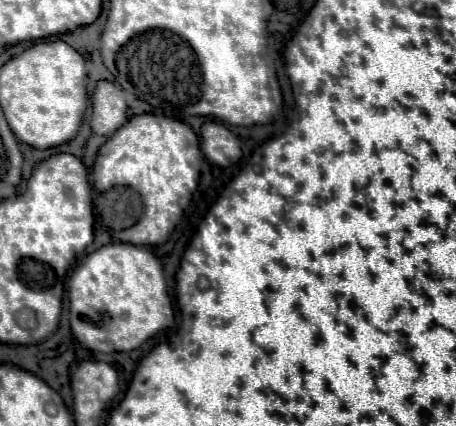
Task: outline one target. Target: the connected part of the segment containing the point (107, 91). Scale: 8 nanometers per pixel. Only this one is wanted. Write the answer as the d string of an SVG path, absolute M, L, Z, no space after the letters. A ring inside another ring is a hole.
M100 80L92 96L92 132L100 136L114 134L122 124L126 124L126 110L128 106L122 88L114 82Z

